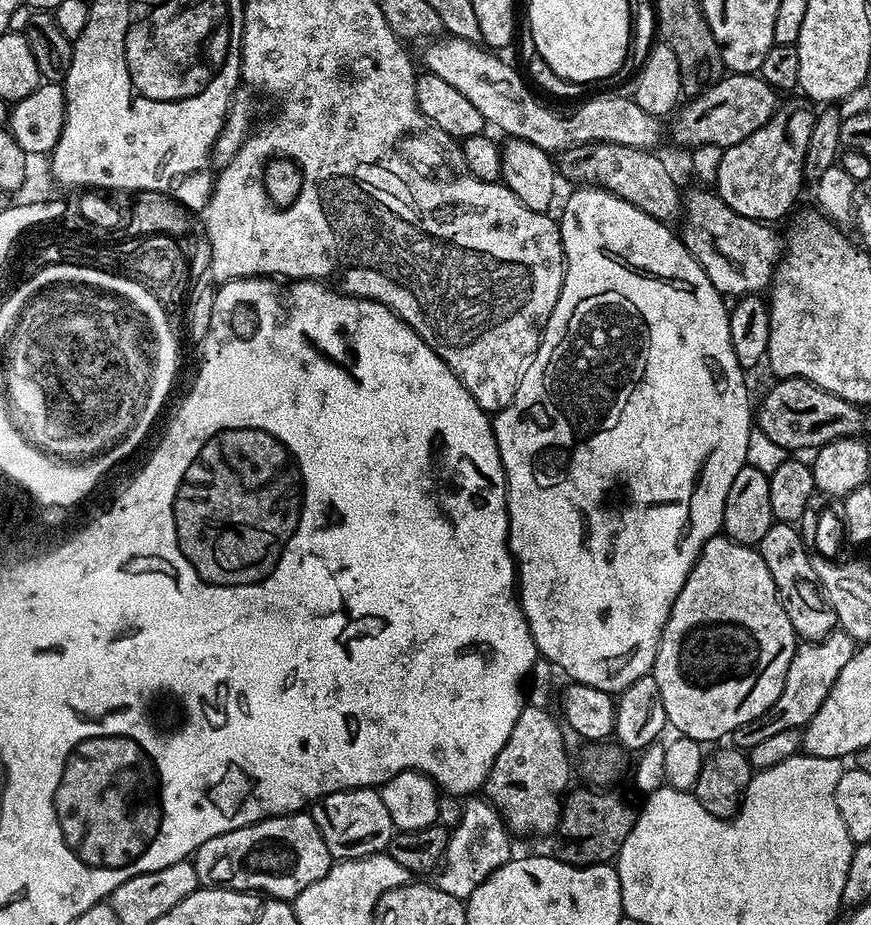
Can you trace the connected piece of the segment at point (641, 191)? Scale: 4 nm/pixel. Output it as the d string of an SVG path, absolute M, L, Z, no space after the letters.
M581 144L559 153L558 172L568 180L577 180L580 186L605 188L626 202L638 206L655 220L665 222L679 221L682 216L682 192L676 185L670 169L664 160L652 150L622 146L621 144Z

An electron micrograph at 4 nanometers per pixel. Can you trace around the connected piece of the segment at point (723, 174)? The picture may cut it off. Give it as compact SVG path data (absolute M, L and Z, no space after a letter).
M796 108L792 113L780 110L766 122L766 126L754 130L750 138L742 138L742 142L723 149L714 191L730 210L734 210L734 214L773 222L782 219L795 206L800 187L806 184L804 159L813 119L813 113L804 108Z

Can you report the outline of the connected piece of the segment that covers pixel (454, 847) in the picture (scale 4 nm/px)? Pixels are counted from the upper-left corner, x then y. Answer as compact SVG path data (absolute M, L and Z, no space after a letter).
M484 798L469 799L465 803L460 823L451 829L446 863L438 872L438 887L446 890L446 894L454 894L454 898L467 901L468 896L474 894L478 886L482 886L490 873L513 859L511 839L513 840L513 837L509 833L508 825L494 805Z

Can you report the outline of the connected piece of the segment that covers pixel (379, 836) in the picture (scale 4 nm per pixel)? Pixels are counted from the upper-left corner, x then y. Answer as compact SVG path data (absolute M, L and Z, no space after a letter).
M351 788L326 794L311 805L310 814L322 834L322 842L326 842L326 850L330 850L336 862L379 856L394 835L390 810L386 810L386 802L382 802L379 791L374 788Z

